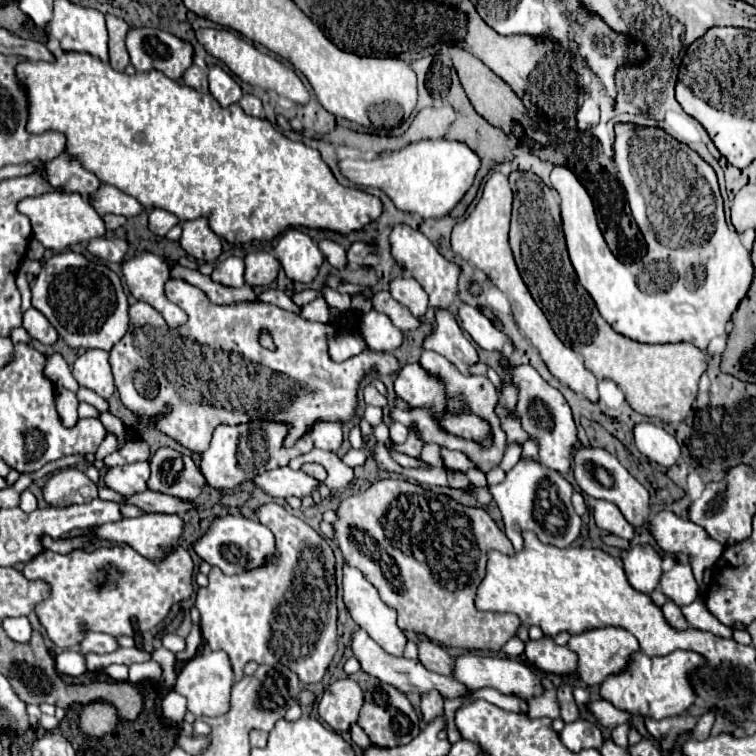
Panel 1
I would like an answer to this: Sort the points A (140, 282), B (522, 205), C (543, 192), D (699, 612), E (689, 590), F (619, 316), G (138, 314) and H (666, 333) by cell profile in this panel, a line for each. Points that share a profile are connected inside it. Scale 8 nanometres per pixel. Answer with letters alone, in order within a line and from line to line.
A
B C
D
E
F H
G

